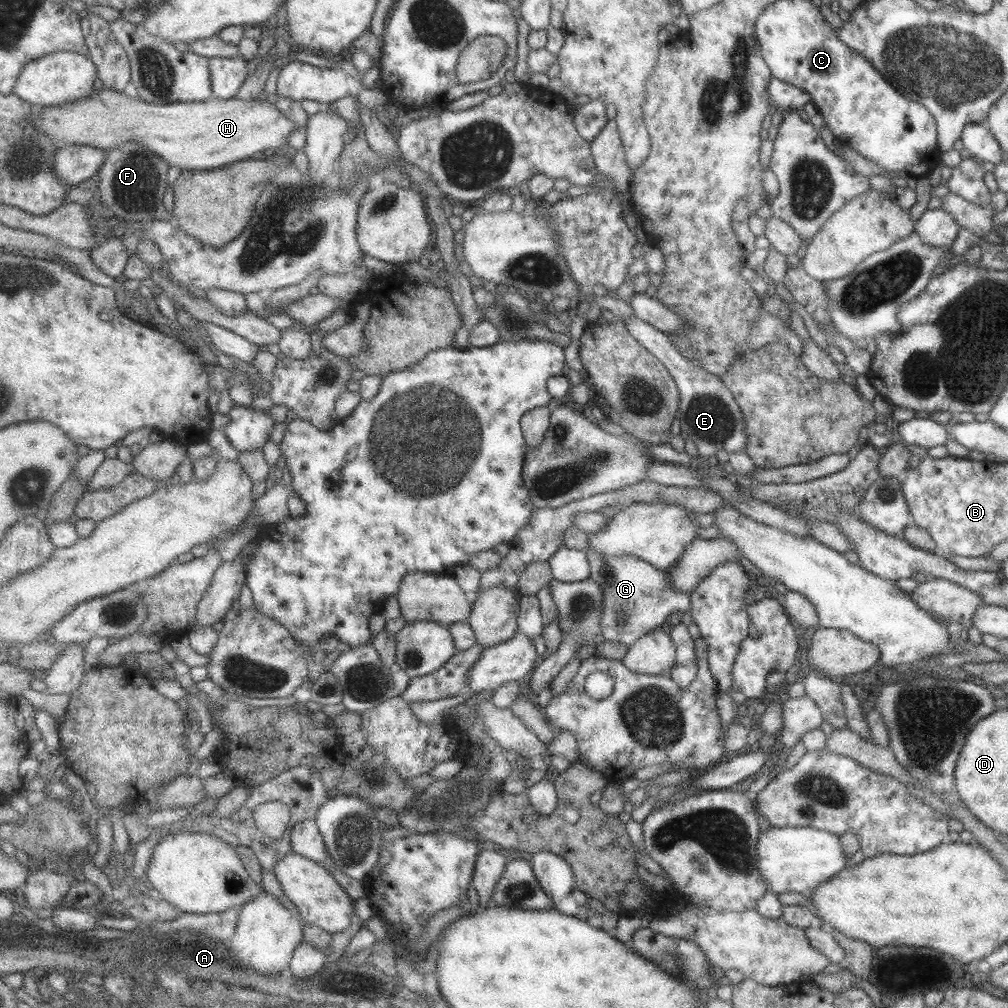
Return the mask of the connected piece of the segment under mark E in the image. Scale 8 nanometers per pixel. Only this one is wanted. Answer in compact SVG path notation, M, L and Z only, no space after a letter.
M635 316L622 321L632 337L657 358L672 376L679 392L676 418L680 422L680 430L683 430L687 438L695 445L697 454L707 456L712 461L714 455L720 450L724 450L727 454L744 452L745 442L747 442L745 423L743 423L738 404L729 389L725 388L724 382L718 376L709 374L709 371L697 366L693 361L685 359L675 349L665 332L654 330Z

